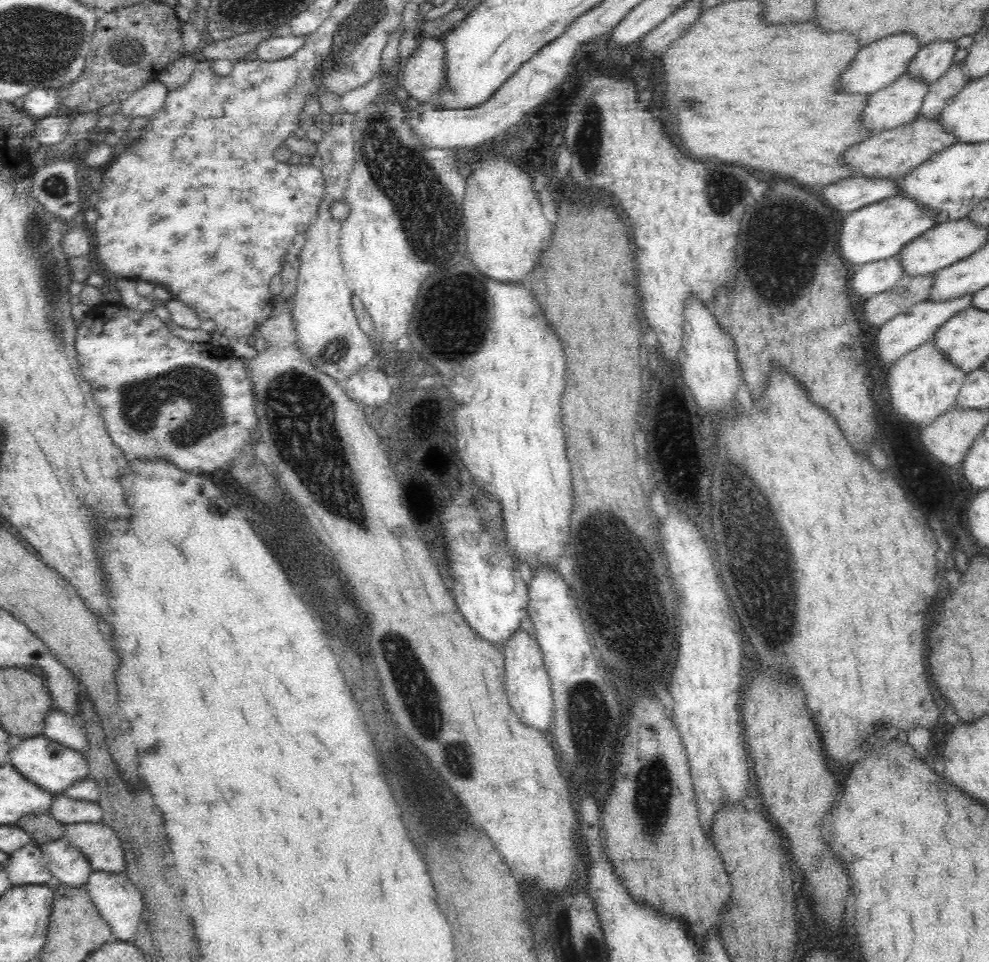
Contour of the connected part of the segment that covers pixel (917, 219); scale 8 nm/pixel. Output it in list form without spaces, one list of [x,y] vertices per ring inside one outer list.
[[[894,195],[854,210],[844,218],[840,230],[840,250],[850,266],[856,264],[859,267],[867,262],[898,255],[906,244],[936,225],[934,212],[928,207],[912,197]]]

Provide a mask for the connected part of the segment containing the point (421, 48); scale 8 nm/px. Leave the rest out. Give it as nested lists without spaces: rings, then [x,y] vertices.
[[[420,34],[417,45],[414,54],[404,60],[398,87],[404,96],[416,98],[421,104],[431,103],[445,83],[444,42],[439,36]]]

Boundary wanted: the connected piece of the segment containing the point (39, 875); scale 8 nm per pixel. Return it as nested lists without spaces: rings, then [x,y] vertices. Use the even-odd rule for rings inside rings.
[[[32,842],[10,853],[3,867],[13,885],[53,884],[51,870],[46,868],[42,851]]]

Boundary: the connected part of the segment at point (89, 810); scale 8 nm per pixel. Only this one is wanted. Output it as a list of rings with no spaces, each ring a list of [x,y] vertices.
[[[64,794],[52,799],[48,813],[64,825],[70,823],[100,823],[103,819],[102,807],[97,802],[76,800]]]

